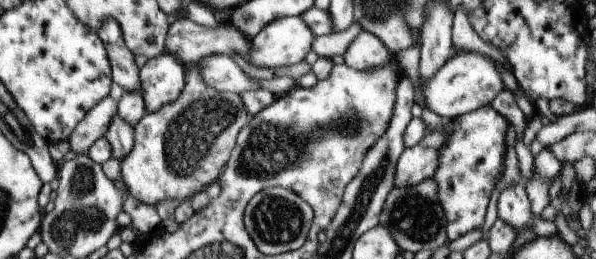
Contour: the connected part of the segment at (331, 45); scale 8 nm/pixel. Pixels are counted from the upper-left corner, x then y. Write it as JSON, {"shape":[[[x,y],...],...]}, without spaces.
{"shape":[[[353,20],[342,32],[333,32],[327,36],[315,37],[311,42],[311,51],[317,54],[317,57],[331,59],[333,55],[343,56],[349,48],[349,42],[355,40],[355,36],[361,32],[363,28],[359,26],[359,22]]]}

